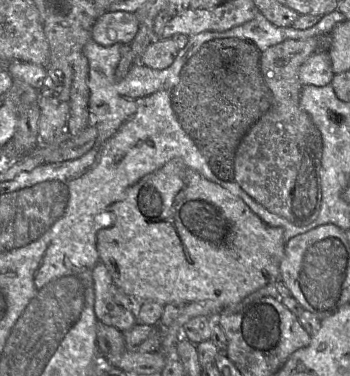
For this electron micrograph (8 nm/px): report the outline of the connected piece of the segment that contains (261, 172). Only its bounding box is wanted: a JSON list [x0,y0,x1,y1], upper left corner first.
[234,38,327,226]

